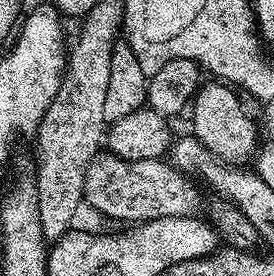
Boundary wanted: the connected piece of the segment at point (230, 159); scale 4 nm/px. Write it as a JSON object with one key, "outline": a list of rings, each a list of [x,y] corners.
{"outline":[[[220,80],[201,85],[190,106],[192,112],[191,133],[204,145],[204,149],[229,166],[243,167],[251,163],[258,154],[256,144],[256,122],[248,115],[246,107],[240,103],[237,91]]]}

